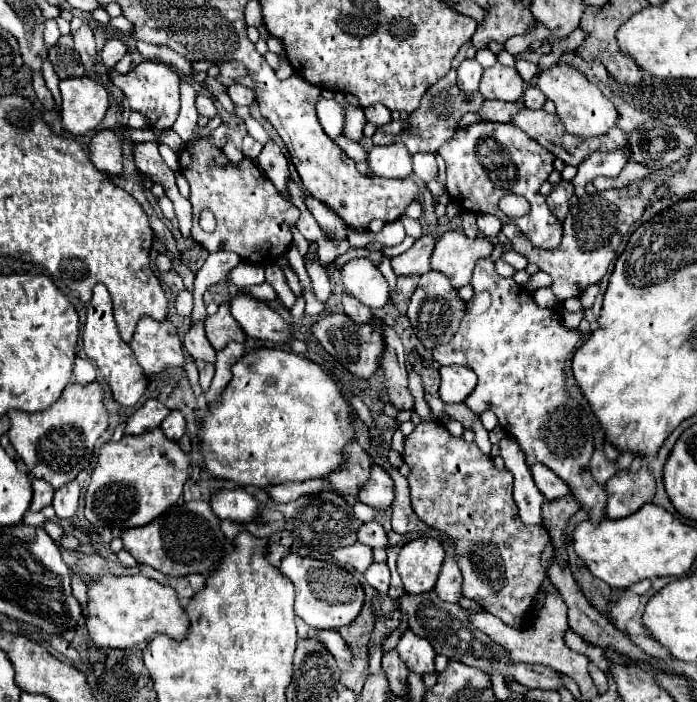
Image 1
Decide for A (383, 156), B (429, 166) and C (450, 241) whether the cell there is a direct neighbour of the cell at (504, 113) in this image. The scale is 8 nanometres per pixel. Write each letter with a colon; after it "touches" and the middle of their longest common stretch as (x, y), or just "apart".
A: apart
B: apart
C: apart

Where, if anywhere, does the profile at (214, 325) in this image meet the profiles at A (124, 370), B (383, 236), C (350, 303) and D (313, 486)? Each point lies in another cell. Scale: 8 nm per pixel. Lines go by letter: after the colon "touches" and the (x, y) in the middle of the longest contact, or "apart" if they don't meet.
A: apart
B: apart
C: apart
D: apart

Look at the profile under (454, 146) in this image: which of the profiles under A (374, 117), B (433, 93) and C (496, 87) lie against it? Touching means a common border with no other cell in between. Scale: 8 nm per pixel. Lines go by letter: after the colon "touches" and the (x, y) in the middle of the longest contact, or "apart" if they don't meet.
A: apart
B: touches (447, 140)
C: apart

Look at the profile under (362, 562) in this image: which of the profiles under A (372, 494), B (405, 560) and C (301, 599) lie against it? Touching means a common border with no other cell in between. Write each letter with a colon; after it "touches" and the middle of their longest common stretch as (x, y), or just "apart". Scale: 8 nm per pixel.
A: apart
B: apart
C: touches (339, 563)

